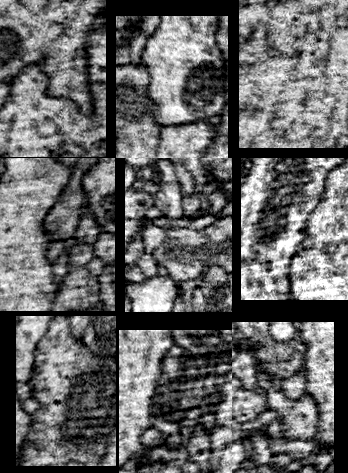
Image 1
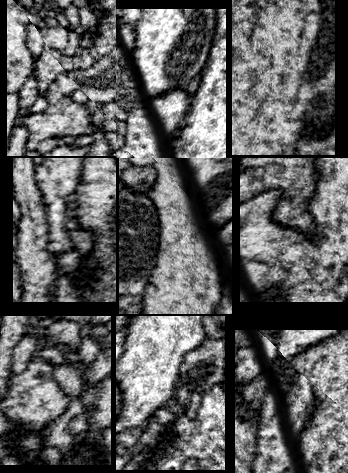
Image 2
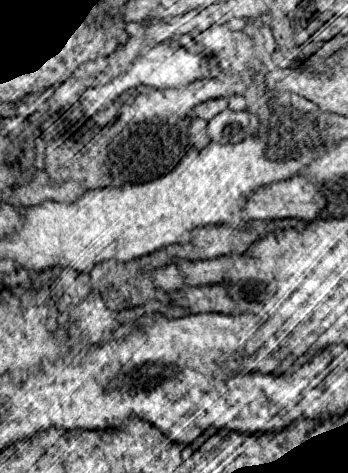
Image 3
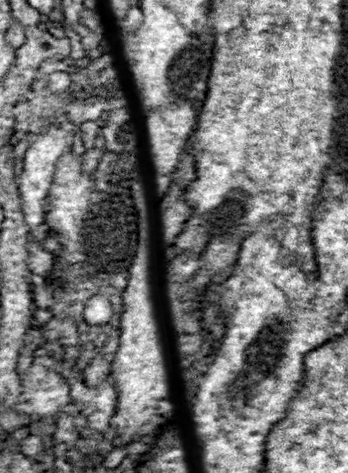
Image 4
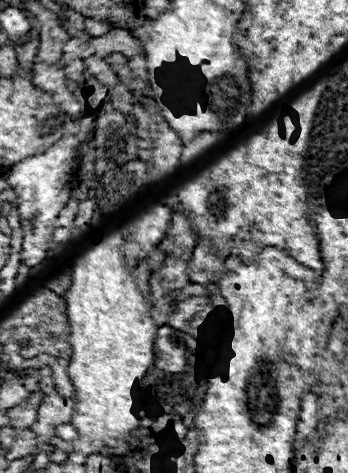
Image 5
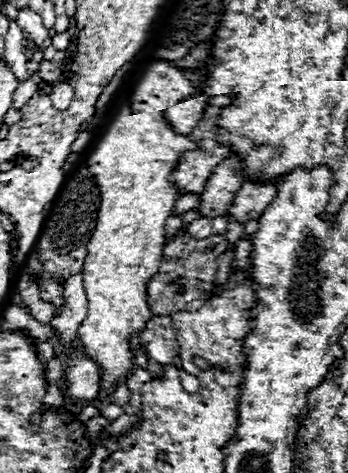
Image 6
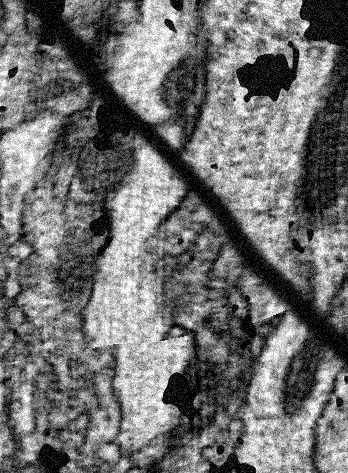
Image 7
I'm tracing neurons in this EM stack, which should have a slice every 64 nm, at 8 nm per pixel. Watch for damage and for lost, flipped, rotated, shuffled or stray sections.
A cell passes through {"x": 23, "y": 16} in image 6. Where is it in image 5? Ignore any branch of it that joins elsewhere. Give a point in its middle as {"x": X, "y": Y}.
{"x": 13, "y": 22}

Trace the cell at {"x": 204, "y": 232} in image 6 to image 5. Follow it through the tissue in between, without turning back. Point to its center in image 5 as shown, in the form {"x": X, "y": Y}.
{"x": 173, "y": 274}

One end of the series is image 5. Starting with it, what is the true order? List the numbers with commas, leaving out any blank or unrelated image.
5, 7, 1, 4, 2, 3, 6

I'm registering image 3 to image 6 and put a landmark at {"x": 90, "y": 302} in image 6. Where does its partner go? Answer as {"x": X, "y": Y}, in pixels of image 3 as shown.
{"x": 76, "y": 205}

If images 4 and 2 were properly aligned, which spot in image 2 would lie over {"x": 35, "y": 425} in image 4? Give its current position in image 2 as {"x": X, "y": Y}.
{"x": 26, "y": 428}

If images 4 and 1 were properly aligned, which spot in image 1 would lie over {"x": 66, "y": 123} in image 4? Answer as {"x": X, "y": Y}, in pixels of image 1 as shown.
{"x": 167, "y": 277}

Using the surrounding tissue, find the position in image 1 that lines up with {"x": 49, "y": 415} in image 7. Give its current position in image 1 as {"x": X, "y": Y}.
{"x": 237, "y": 424}

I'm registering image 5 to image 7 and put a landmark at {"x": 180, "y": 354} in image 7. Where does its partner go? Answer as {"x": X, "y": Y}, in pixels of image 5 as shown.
{"x": 138, "y": 359}

